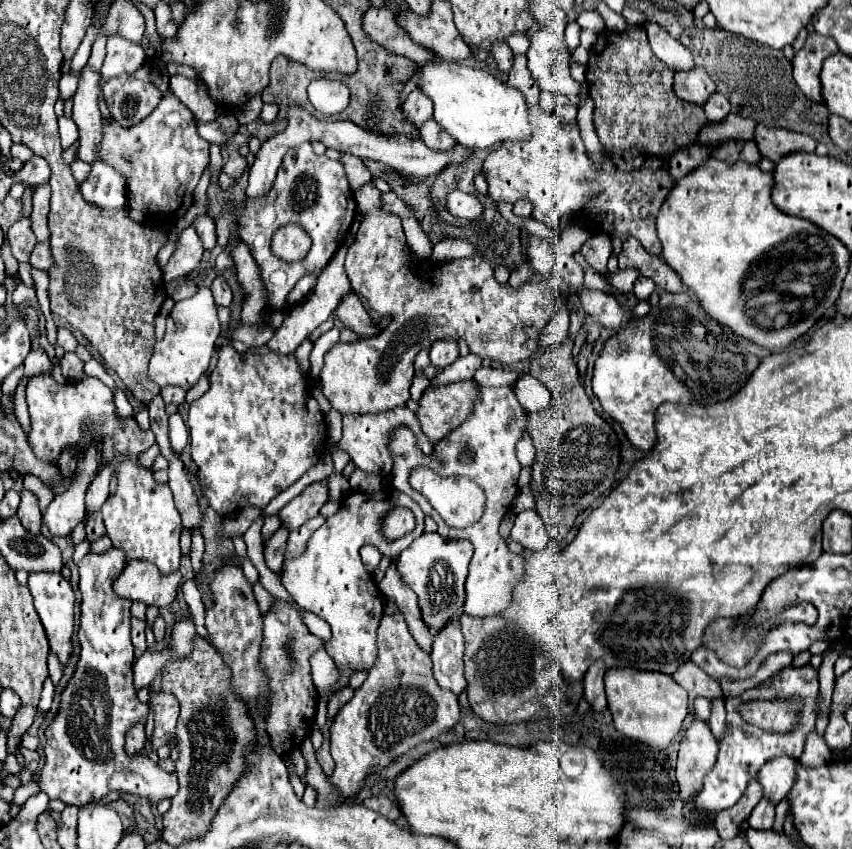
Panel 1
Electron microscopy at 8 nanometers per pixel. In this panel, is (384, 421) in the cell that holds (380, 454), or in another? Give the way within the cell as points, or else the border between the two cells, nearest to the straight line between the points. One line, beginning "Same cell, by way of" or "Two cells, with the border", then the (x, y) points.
Same cell, by way of (378, 438)

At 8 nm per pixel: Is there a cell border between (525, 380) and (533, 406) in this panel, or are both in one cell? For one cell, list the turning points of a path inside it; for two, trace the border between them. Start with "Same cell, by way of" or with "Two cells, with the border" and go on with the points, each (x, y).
Same cell, by way of (534, 393)

